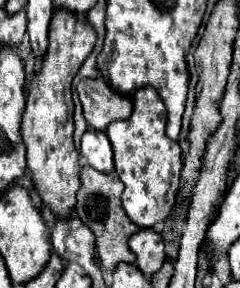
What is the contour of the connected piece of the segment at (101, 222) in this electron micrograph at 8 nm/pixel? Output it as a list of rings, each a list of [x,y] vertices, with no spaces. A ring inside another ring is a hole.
[[[82,167],[80,171],[82,185],[78,191],[78,203],[76,203],[76,215],[78,219],[88,225],[88,229],[96,235],[96,251],[98,259],[104,271],[114,271],[118,263],[128,261],[134,263],[134,253],[128,249],[128,237],[138,231],[138,227],[128,219],[128,215],[122,209],[120,195],[122,195],[122,181],[114,173],[100,173],[92,167]]]

